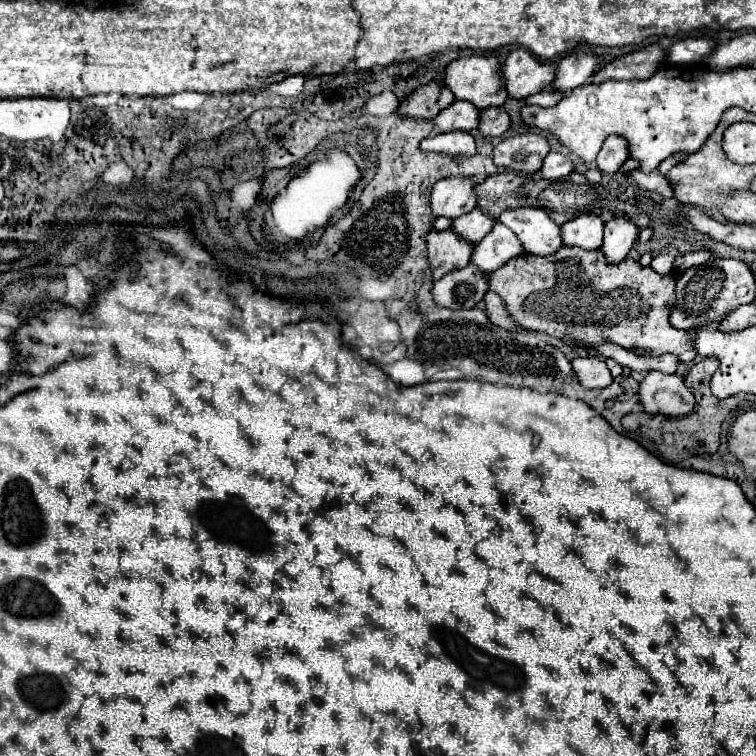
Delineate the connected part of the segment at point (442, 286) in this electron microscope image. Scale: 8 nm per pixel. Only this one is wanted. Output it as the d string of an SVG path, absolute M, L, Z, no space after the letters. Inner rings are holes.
M467 264L465 268L451 270L447 276L437 280L431 288L435 304L451 310L461 308L475 308L485 292L489 290L485 272L479 272L479 268L473 268Z

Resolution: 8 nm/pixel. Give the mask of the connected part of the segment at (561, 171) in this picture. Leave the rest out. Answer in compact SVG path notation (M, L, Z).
M549 152L547 158L545 158L543 164L541 164L539 176L541 176L541 178L547 178L547 180L559 180L559 178L569 176L571 172L573 172L573 162L571 162L569 156Z

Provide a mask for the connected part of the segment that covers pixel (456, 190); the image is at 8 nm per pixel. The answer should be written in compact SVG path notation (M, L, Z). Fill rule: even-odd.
M445 178L439 180L431 190L431 212L433 216L445 216L449 220L455 220L467 212L471 212L477 204L475 192L473 192L473 180L471 178Z

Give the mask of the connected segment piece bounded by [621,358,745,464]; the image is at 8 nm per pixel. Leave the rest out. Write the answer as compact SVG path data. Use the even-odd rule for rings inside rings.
M703 358L701 362L697 362L685 374L685 384L695 394L695 400L697 400L691 414L687 414L683 418L663 418L663 416L651 416L651 414L645 414L645 412L627 414L621 420L623 428L627 432L635 432L635 434L655 442L661 458L665 458L669 464L679 464L679 460L685 460L693 454L713 454L713 452L717 452L721 424L725 422L725 418L733 410L737 410L745 402L745 396L731 396L727 400L719 400L717 396L713 396L713 392L709 388L709 382L711 382L711 376L715 374L717 368L719 368L719 360Z

